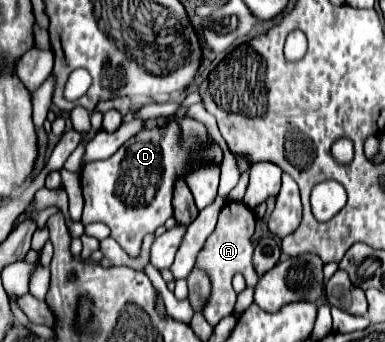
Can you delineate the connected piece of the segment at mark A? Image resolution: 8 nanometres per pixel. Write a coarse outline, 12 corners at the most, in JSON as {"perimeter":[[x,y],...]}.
{"perimeter":[[227,202],[197,256],[211,280],[203,316],[217,324],[233,312],[231,278],[249,286],[255,216]]}

